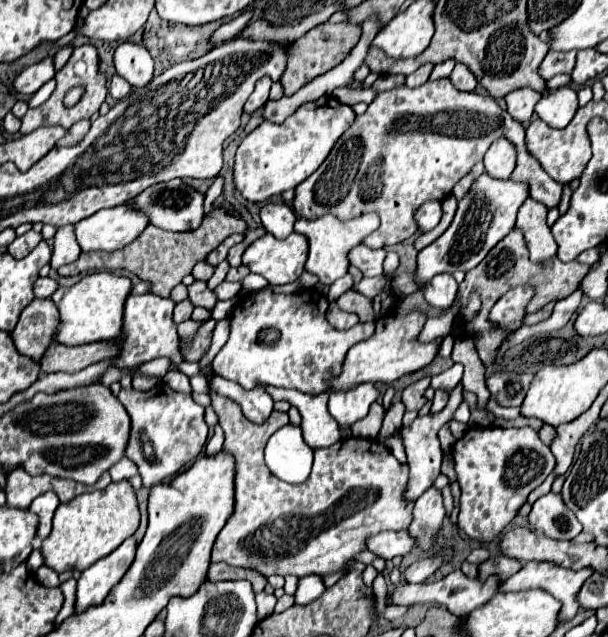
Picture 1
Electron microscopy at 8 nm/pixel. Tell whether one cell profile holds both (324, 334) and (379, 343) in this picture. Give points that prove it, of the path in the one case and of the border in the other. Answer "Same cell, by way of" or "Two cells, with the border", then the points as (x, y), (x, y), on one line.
Two cells, with the border (327, 391), (329, 375), (341, 372), (342, 362), (345, 360), (350, 348), (354, 347), (354, 344), (363, 342), (374, 335), (375, 322)

